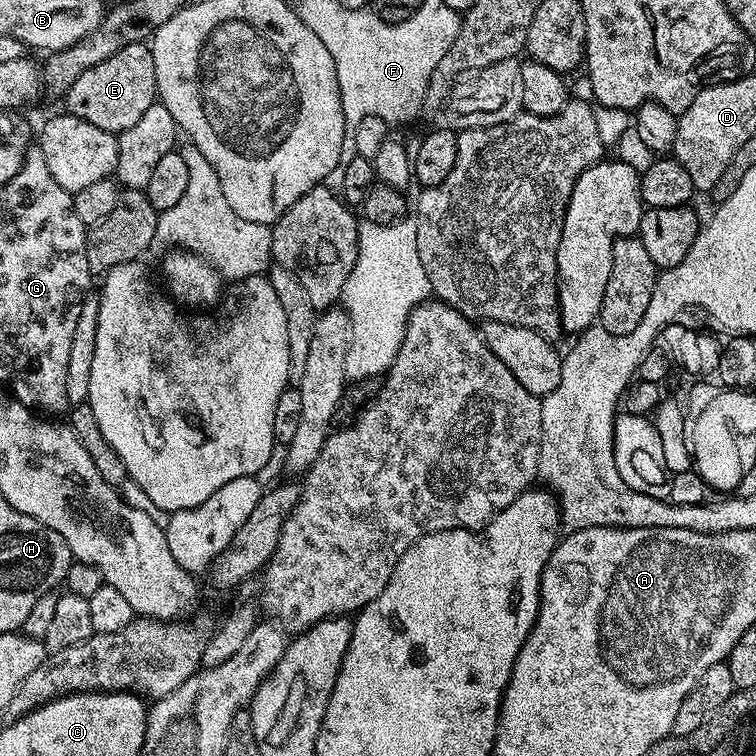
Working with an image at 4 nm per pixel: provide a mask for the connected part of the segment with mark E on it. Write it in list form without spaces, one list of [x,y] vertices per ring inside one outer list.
[[[147,43],[126,46],[118,50],[118,54],[106,58],[106,62],[90,66],[90,70],[70,86],[66,97],[67,111],[71,115],[113,134],[130,130],[130,126],[134,126],[134,122],[138,122],[138,118],[142,118],[157,100],[154,58]]]

